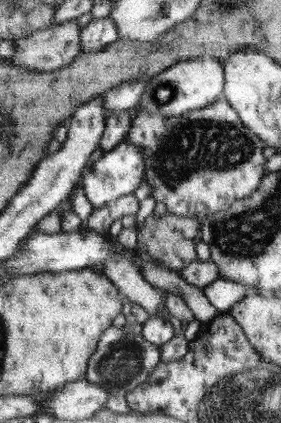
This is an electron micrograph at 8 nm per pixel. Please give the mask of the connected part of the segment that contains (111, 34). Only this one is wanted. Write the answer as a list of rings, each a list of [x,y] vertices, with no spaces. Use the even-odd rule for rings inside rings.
[[[109,16],[92,19],[81,31],[83,53],[101,52],[117,40],[119,40],[119,30],[115,20]]]

